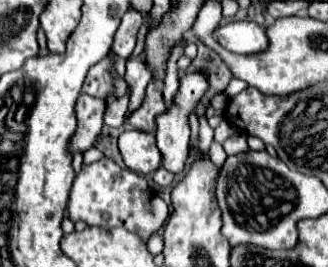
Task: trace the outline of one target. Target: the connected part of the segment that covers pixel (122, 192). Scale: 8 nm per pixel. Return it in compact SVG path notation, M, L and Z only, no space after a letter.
M108 157L82 165L74 177L66 211L72 221L82 219L88 225L98 227L124 227L132 233L138 233L142 239L148 239L152 233L156 233L168 217L168 205L150 189L148 181L134 171L116 165Z

